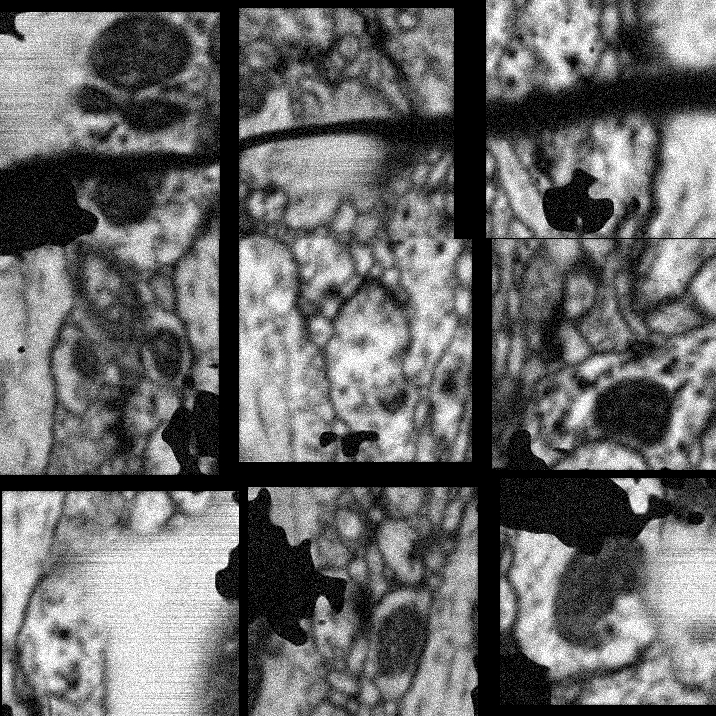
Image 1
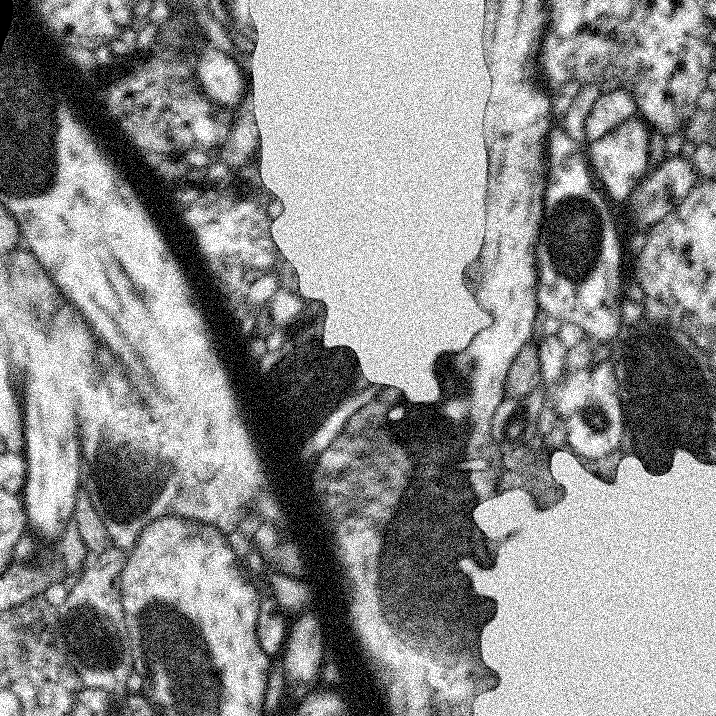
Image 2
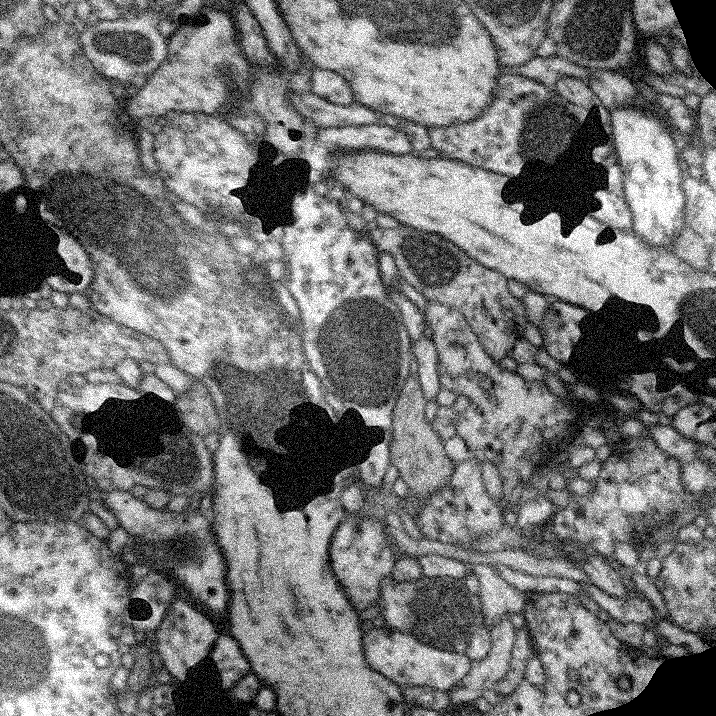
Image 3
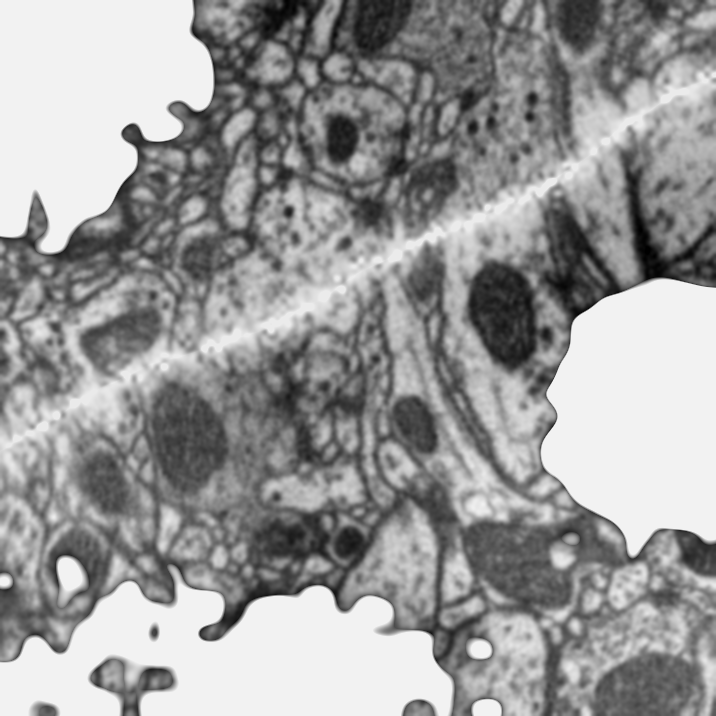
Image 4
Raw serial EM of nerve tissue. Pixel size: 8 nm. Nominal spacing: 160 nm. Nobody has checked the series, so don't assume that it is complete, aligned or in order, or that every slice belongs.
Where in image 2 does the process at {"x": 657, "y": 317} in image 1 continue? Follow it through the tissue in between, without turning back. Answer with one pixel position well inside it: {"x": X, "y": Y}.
{"x": 28, "y": 284}

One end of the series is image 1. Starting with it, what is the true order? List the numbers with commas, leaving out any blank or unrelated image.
1, 2, 3, 4

